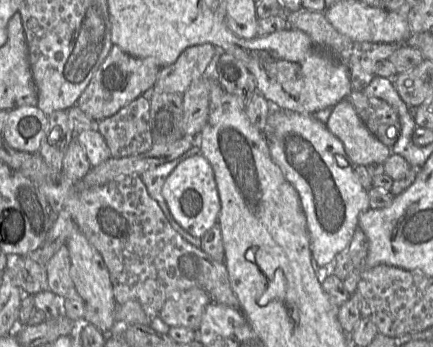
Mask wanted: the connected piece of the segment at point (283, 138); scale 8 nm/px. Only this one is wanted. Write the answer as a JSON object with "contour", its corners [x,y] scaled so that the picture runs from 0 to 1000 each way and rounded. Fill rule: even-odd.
{"contour":[[[621,294],[621,305],[628,317],[649,317],[649,329],[644,329],[644,346],[630,372],[630,378],[621,386],[617,412],[621,418],[624,447],[628,461],[649,484],[649,493],[658,510],[658,516],[681,542],[691,562],[693,588],[697,597],[697,605],[707,625],[709,640],[709,660],[716,680],[716,715],[721,729],[721,744],[725,752],[725,761],[730,764],[730,772],[734,778],[734,787],[744,798],[748,793],[748,784],[758,784],[758,772],[762,772],[771,755],[774,738],[788,726],[792,718],[797,718],[804,703],[808,700],[818,666],[827,651],[827,631],[829,620],[850,605],[855,599],[852,594],[852,571],[850,571],[850,550],[836,536],[831,527],[829,510],[822,501],[820,493],[820,476],[813,470],[808,455],[804,452],[794,418],[785,401],[781,401],[774,389],[769,389],[755,369],[753,357],[739,352],[732,346],[723,331],[711,329],[691,329],[686,323],[667,320],[667,317],[651,317],[647,308],[635,303],[630,294]],[[785,444],[790,447],[799,461],[804,461],[806,473],[799,481],[785,481],[774,458],[774,447]]]}

